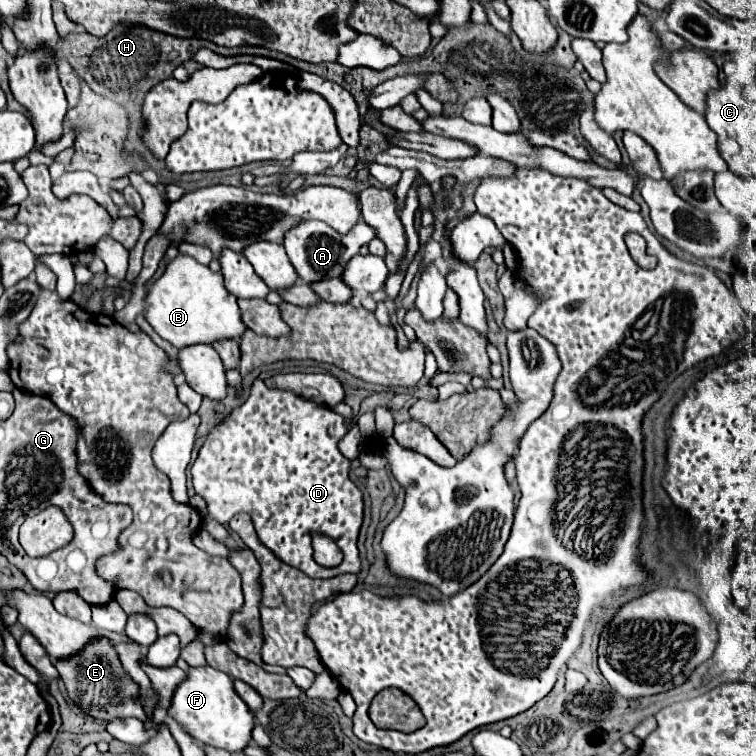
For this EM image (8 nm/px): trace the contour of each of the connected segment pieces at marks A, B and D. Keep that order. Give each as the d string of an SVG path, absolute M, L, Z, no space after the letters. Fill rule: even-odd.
M311 221L311 223L299 223L297 227L293 227L291 231L285 233L285 251L297 271L297 275L305 281L305 283L317 283L323 279L333 279L333 277L341 277L345 271L345 265L349 263L351 257L355 257L359 253L361 245L367 245L371 239L375 239L376 230L367 225L365 221L357 223L353 227L353 231L349 235L341 235L335 229L331 229L327 223L321 221Z
M177 255L165 267L165 273L153 283L149 291L147 303L147 321L177 349L197 343L213 345L215 341L223 339L241 339L247 331L237 299L223 285L223 275L213 273L207 265L201 265L187 255Z
M255 379L249 399L233 409L233 413L213 431L199 449L199 457L191 467L195 491L207 503L207 515L227 525L233 515L247 513L255 531L281 561L295 565L309 577L333 577L341 573L359 573L361 561L357 551L357 535L363 519L363 495L349 479L349 459L341 455L337 443L347 433L345 419L313 401L305 401L291 391L277 391L265 387ZM321 533L331 537L343 551L343 561L337 567L323 567L313 559L311 535Z

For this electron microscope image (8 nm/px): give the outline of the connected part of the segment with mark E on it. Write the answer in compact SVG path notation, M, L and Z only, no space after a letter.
M95 637L85 645L83 651L65 659L57 659L55 669L65 683L69 699L83 713L103 721L125 717L137 717L143 721L143 705L139 703L137 687L133 685L133 679L127 675L127 671L121 667L121 661L115 653L115 643L111 639Z

